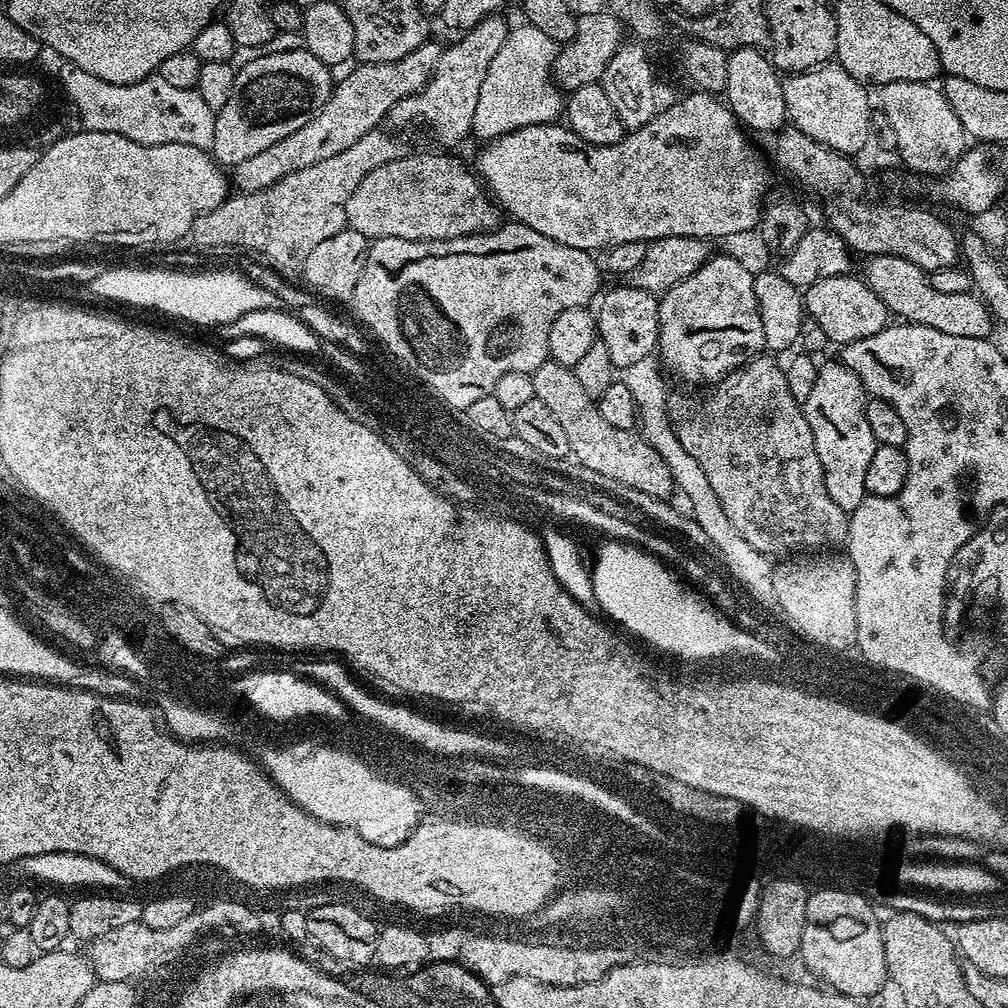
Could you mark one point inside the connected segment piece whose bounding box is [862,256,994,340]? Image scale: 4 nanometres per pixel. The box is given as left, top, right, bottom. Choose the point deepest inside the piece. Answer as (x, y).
(904, 288)

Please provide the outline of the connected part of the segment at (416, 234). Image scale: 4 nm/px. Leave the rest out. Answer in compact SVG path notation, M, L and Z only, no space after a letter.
M416 152L405 154L397 160L386 162L378 166L378 170L370 170L358 186L354 186L354 194L350 194L350 202L346 202L347 227L358 230L358 234L368 237L369 241L381 240L382 238L406 238L407 240L449 240L459 236L472 236L476 232L491 232L494 228L499 228L502 223L502 212L494 203L491 195L486 191L481 179L476 175L471 167L468 168L460 160L455 160L452 156L439 156L436 152Z

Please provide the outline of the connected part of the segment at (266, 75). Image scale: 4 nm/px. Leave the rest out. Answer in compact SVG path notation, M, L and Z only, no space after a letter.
M302 47L285 53L254 57L238 69L234 91L226 106L216 113L214 142L210 155L221 166L246 162L254 154L274 146L274 142L302 130L330 98L334 81L329 65L318 62L314 54Z

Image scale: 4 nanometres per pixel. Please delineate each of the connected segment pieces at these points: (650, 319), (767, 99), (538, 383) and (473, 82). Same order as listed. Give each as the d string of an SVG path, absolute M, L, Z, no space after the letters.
M631 286L612 288L606 292L599 297L600 309L597 307L594 312L596 331L598 338L606 342L610 362L617 370L623 370L657 351L660 342L660 301L657 293Z
M733 48L728 52L726 86L722 96L745 129L776 134L788 120L784 80L771 59L759 48Z
M549 358L530 375L534 382L535 400L546 405L550 414L554 414L554 419L562 425L569 453L577 463L654 498L667 500L672 496L674 485L670 466L666 466L662 454L658 454L658 450L654 450L654 446L650 446L639 431L618 430L618 426L610 426L610 422L600 416L596 400L588 396L582 386L578 386L578 378L574 378L571 368Z
M500 14L488 16L473 28L461 31L457 35L460 37L441 51L438 66L432 72L428 85L394 105L388 111L387 123L393 124L393 129L425 124L429 134L440 144L460 144L470 136L474 110L478 110L478 90L482 90L486 70L490 70L490 62L494 62L498 50L502 50L510 31L510 24L502 17Z

